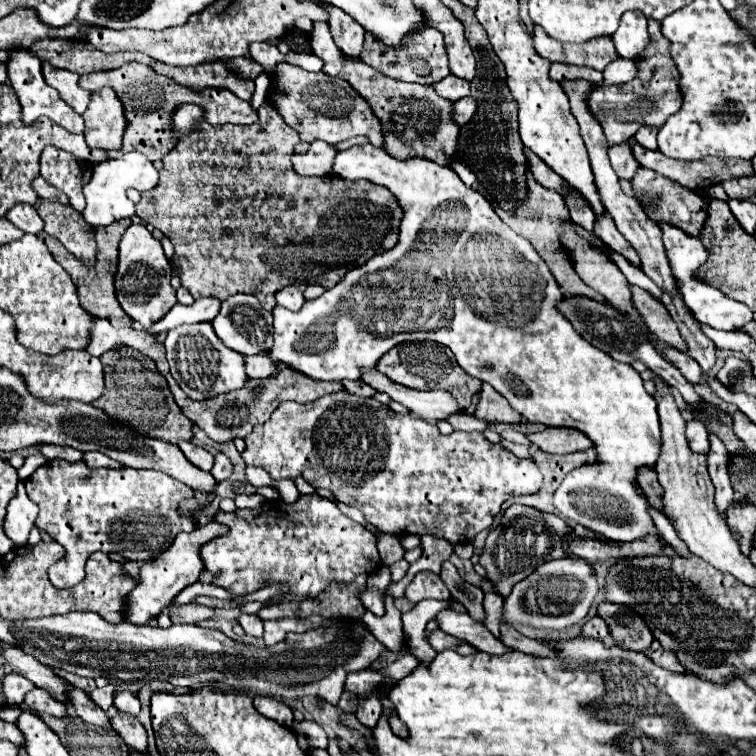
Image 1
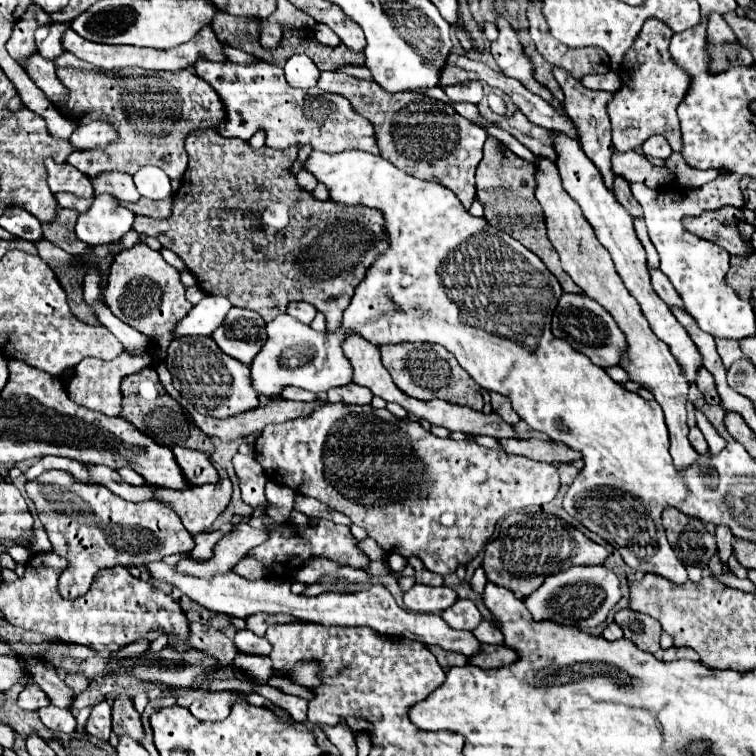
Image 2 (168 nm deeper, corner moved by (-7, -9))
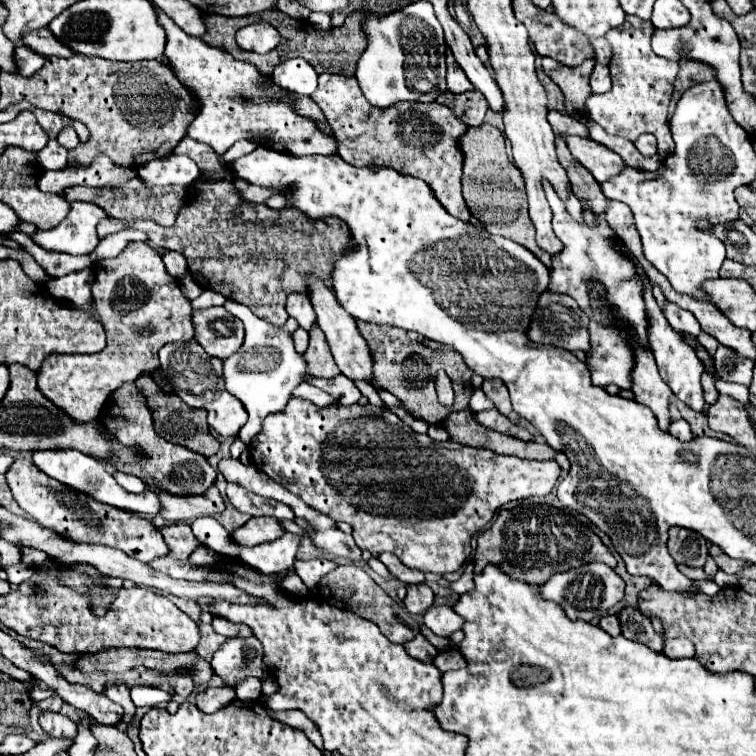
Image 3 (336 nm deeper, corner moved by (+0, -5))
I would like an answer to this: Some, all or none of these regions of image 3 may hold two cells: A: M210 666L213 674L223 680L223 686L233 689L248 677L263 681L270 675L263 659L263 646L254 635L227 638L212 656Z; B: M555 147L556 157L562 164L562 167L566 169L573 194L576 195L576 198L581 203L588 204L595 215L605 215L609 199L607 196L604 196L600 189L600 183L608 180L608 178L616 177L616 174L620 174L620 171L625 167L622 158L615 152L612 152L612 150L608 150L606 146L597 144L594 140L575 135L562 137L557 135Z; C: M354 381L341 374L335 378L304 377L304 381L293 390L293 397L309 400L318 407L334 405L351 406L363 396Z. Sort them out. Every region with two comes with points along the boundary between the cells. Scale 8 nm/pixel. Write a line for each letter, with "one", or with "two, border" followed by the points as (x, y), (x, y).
A: one
B: two, border (562, 137), (567, 147), (566, 149), (599, 183)
C: two, border (304, 379), (307, 383), (329, 393), (338, 403)

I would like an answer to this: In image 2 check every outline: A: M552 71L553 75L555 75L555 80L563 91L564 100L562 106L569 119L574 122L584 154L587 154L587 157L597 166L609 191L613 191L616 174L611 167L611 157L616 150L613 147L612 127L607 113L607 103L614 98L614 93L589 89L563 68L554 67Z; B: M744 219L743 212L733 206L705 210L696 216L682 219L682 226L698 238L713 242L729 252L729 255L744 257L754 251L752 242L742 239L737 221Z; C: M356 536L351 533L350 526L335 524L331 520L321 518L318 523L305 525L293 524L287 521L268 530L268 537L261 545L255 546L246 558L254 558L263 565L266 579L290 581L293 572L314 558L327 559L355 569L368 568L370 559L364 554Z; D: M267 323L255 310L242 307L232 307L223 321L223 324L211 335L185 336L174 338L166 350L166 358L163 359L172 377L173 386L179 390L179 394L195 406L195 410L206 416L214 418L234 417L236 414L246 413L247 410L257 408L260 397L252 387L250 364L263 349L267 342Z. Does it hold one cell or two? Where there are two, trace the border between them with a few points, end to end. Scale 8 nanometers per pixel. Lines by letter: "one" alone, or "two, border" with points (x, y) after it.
A: one
B: one
C: one
D: two, border (209, 335), (224, 353), (235, 357), (249, 366)

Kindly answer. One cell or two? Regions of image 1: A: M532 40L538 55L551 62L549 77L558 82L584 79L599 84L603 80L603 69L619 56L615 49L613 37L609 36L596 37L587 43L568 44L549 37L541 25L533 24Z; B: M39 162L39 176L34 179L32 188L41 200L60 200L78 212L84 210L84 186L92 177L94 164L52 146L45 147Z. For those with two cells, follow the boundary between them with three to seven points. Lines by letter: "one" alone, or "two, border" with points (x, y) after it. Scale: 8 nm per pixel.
A: two, border (551, 62), (556, 61), (588, 66), (590, 68), (598, 68), (602, 72)
B: two, border (39, 176), (45, 178), (61, 190), (69, 203)

